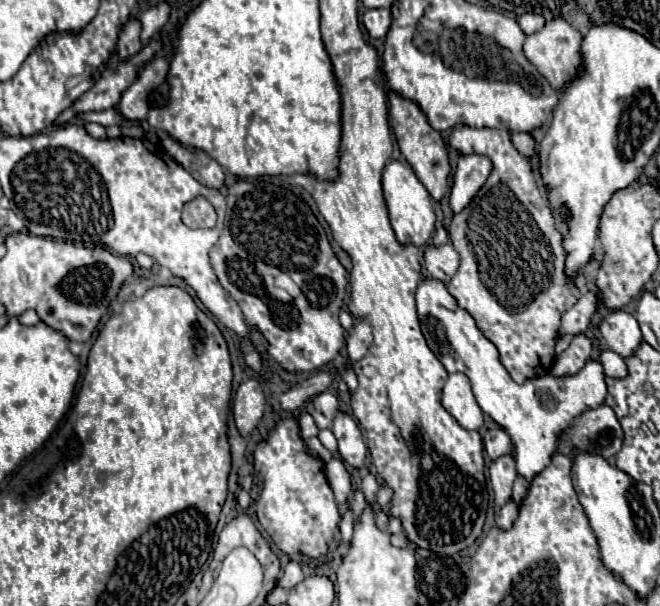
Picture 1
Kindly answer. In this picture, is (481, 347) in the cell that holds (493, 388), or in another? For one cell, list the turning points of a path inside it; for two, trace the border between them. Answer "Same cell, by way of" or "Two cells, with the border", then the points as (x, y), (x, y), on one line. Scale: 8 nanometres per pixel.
Same cell, by way of (488, 368)

